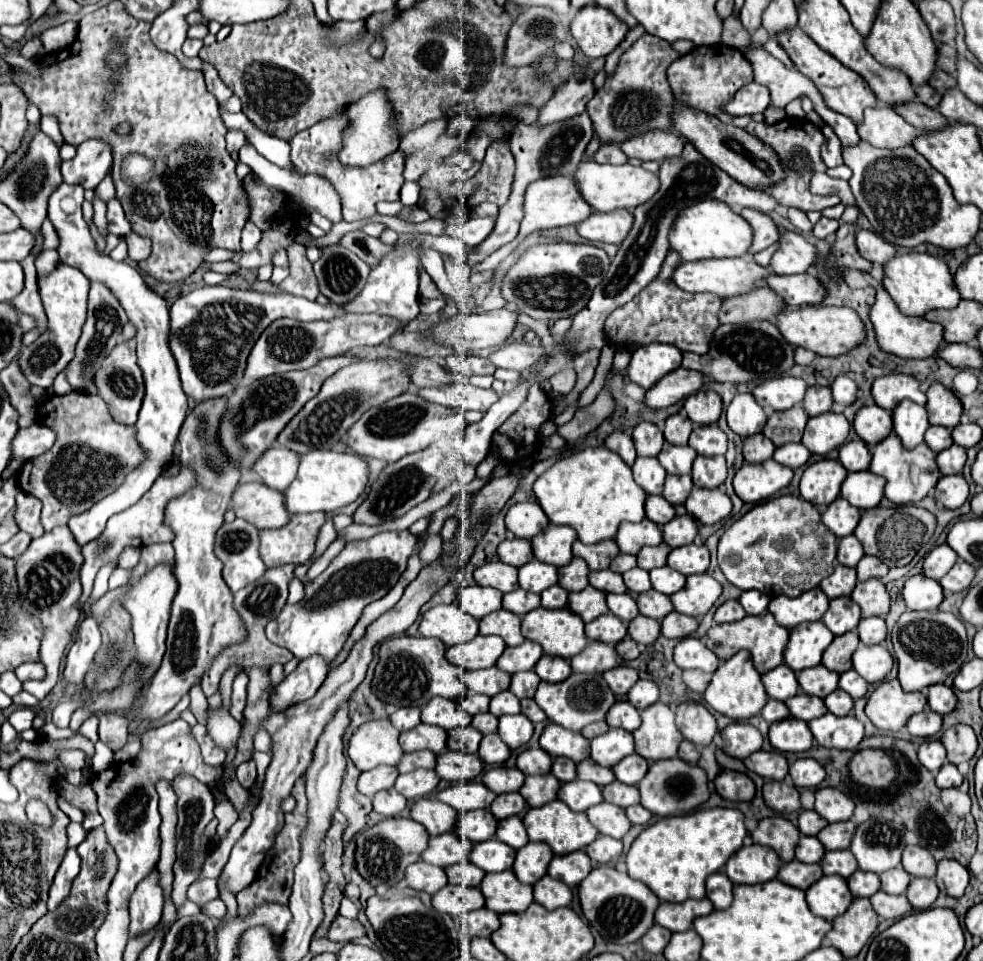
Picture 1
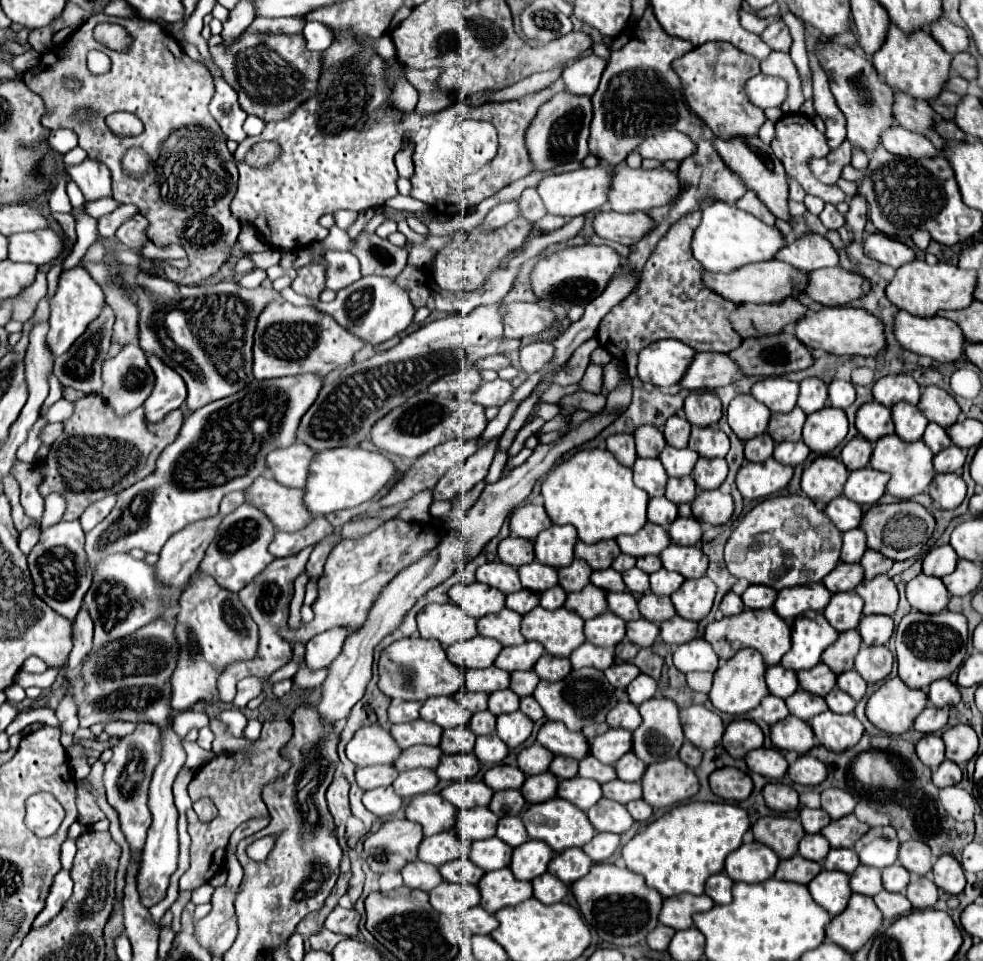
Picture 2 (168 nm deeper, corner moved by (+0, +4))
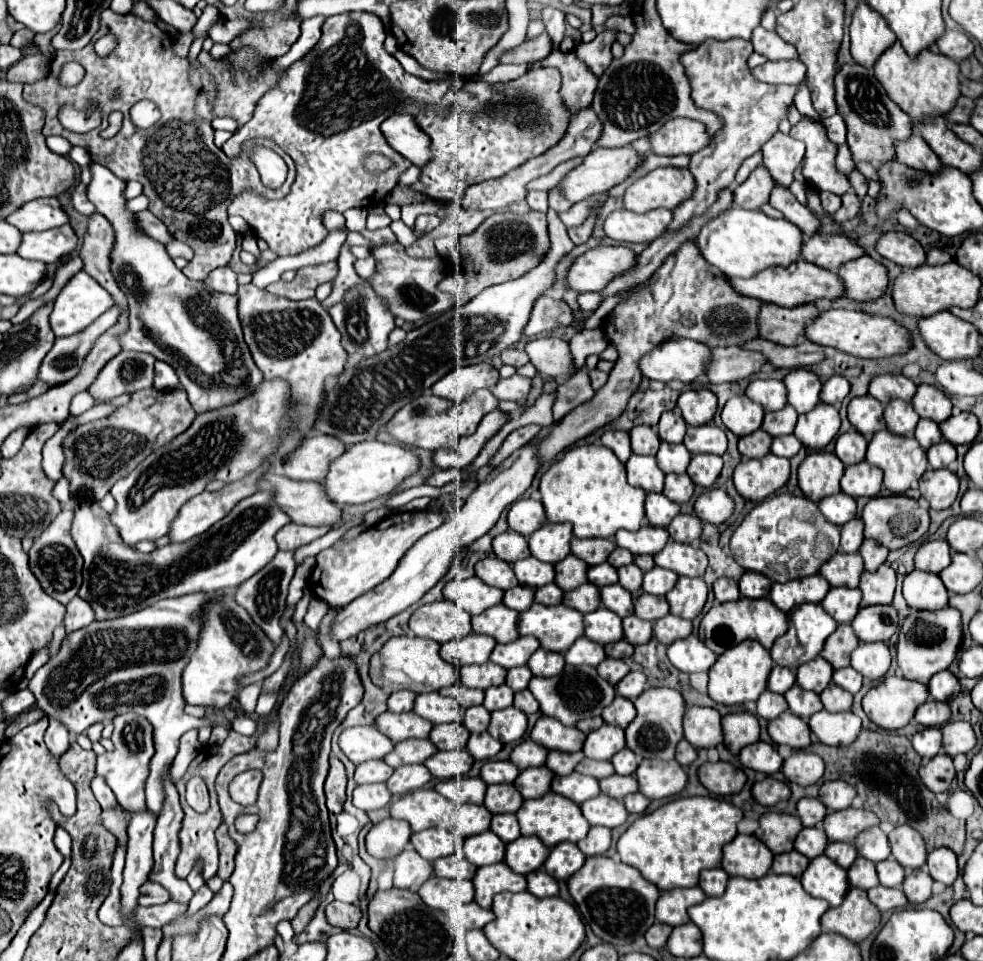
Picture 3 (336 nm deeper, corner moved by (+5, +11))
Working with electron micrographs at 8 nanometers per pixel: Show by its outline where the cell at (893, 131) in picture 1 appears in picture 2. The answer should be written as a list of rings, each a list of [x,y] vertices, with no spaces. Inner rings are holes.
[[[893,123],[887,131],[883,131],[881,145],[887,151],[899,153],[905,157],[935,157],[937,155],[935,145],[925,135],[903,129],[897,123]]]

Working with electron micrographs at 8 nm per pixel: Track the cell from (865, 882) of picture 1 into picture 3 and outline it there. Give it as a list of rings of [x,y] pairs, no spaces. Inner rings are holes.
[[[856,858],[856,862],[848,868],[848,880],[850,886],[870,890],[872,886],[878,886],[878,876],[876,876],[876,866],[866,860],[866,858]]]

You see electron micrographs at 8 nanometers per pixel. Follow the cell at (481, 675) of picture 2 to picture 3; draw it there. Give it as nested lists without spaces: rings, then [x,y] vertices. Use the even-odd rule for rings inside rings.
[[[494,662],[486,664],[472,664],[460,668],[460,682],[466,688],[478,688],[486,690],[490,686],[500,686],[506,680],[506,670]]]

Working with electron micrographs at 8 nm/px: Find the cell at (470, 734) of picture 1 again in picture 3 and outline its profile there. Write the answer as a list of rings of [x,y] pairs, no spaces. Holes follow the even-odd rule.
[[[450,722],[450,724],[434,726],[428,740],[438,750],[460,750],[460,748],[466,748],[468,736],[470,736],[470,732],[462,724]]]

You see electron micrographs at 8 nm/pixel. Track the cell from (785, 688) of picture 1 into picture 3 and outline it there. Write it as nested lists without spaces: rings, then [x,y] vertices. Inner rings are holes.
[[[774,666],[770,672],[770,678],[768,678],[768,690],[784,694],[786,690],[790,690],[794,686],[794,682],[796,682],[796,676],[792,670],[784,670],[780,666]]]

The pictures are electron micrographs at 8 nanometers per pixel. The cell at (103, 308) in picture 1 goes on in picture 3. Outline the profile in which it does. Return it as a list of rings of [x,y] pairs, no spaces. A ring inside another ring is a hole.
[[[112,306],[112,310],[104,312],[90,326],[90,330],[84,330],[80,334],[66,336],[66,338],[56,338],[52,350],[46,354],[46,358],[40,364],[38,380],[48,382],[50,386],[56,386],[56,384],[64,384],[70,378],[74,378],[78,374],[88,350],[92,348],[94,340],[100,334],[104,334],[108,328],[112,328],[118,322],[120,314],[122,314],[122,308]]]

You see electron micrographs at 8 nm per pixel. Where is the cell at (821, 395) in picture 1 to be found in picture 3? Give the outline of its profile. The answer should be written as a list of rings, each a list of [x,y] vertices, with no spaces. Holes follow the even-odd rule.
[[[798,368],[792,370],[786,378],[784,378],[786,390],[788,390],[788,404],[798,412],[798,414],[806,414],[810,412],[818,402],[818,394],[820,394],[820,380],[816,374],[812,374],[810,370]]]

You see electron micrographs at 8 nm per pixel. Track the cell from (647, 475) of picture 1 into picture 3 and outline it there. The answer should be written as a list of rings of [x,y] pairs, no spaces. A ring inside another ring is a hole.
[[[632,454],[626,462],[628,484],[644,488],[646,492],[662,492],[664,488],[664,472],[656,466],[654,456],[638,456]]]

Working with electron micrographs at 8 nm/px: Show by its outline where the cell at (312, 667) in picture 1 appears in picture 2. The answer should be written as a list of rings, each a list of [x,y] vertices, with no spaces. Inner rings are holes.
[[[331,629],[329,633],[321,633],[317,637],[313,637],[313,641],[309,641],[305,647],[305,665],[311,671],[329,667],[329,663],[333,663],[333,659],[337,657],[337,653],[341,653],[341,645],[345,643],[345,637],[349,637],[349,633],[353,633],[351,629]]]

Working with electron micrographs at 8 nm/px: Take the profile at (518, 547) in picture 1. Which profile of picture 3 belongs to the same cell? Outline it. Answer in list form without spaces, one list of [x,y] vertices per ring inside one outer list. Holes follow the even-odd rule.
[[[508,530],[500,536],[496,536],[492,540],[492,548],[494,548],[494,554],[504,560],[504,562],[510,562],[514,564],[516,560],[522,560],[522,558],[528,558],[530,556],[530,548],[528,548],[528,540],[520,534],[516,534],[514,530]]]

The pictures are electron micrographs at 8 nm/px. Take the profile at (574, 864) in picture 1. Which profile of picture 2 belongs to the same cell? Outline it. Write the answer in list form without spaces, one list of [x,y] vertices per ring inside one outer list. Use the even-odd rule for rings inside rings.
[[[567,849],[563,853],[557,853],[549,863],[549,873],[559,877],[565,885],[575,883],[577,879],[585,877],[591,869],[593,861],[589,855],[583,853],[583,849]]]

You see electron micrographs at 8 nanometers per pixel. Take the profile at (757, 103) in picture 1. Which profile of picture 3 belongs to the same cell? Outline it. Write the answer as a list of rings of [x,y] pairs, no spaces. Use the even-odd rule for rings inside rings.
[[[776,60],[754,68],[752,74],[768,84],[800,84],[806,76],[806,66],[800,60]]]

